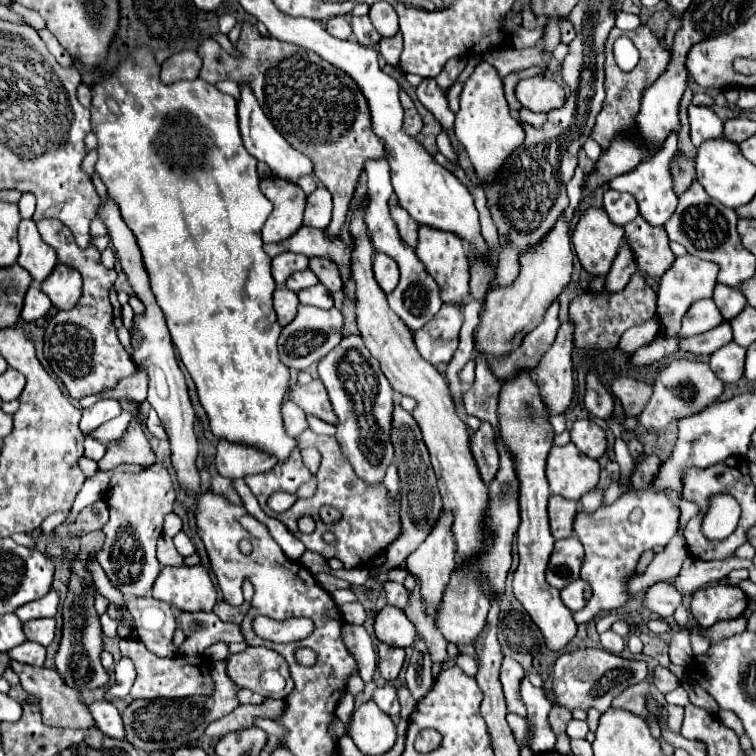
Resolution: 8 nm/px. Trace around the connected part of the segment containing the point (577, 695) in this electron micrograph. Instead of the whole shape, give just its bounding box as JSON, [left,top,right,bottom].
[553,649,647,713]

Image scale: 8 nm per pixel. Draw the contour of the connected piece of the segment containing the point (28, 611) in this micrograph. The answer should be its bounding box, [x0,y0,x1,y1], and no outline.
[15,589,59,621]

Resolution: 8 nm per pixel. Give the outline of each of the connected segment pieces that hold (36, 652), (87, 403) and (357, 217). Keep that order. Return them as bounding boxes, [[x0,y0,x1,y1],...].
[[9,641,45,667],[80,365,149,410],[351,209,489,559]]

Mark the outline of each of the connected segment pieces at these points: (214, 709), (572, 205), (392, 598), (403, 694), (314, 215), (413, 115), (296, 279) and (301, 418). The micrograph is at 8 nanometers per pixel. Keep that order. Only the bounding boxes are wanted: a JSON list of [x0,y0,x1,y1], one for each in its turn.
[[123,659,239,751],[565,167,584,219],[383,583,409,609],[397,686,417,719],[305,187,331,227],[399,89,423,137],[287,269,319,291],[281,401,307,437]]

